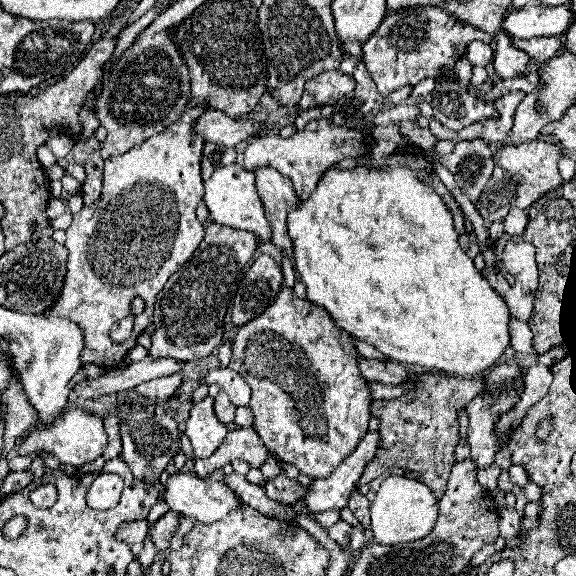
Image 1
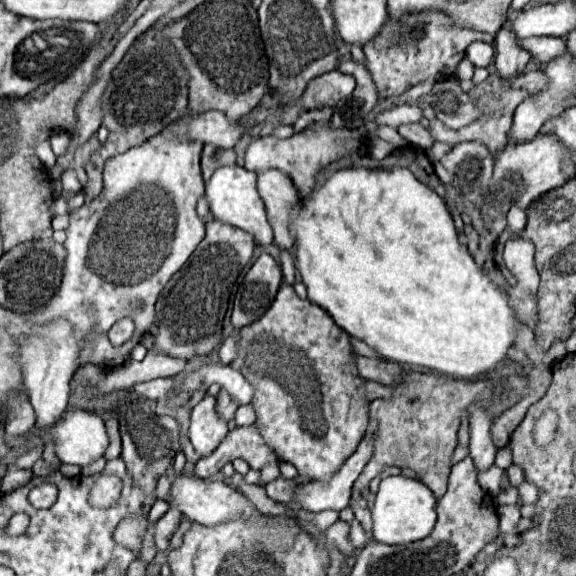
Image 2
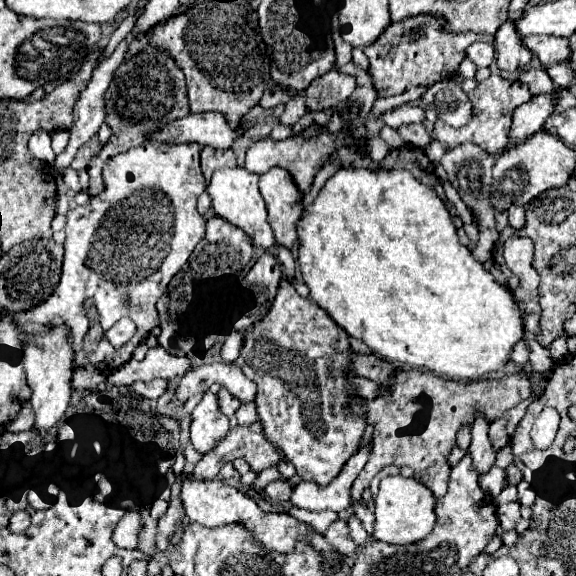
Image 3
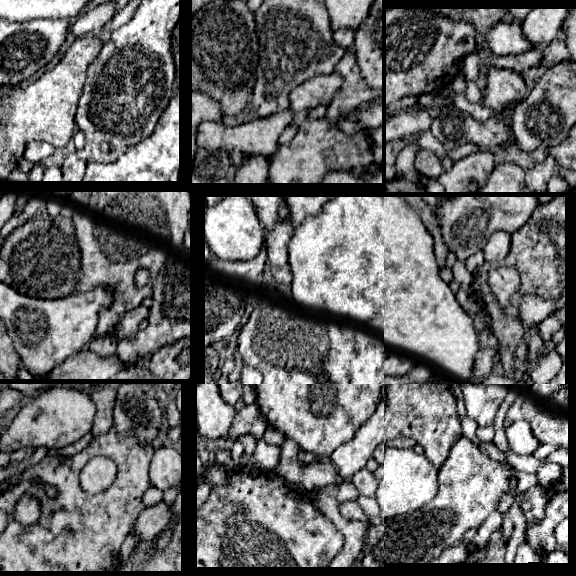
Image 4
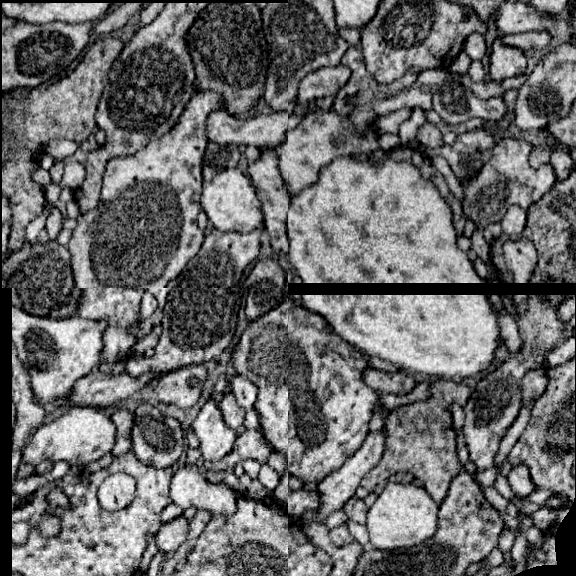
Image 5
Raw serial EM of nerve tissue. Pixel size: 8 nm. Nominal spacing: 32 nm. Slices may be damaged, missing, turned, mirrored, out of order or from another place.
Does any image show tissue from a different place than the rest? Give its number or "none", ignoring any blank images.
none

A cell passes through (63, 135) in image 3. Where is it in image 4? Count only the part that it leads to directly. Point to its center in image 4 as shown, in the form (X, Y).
(37, 152)

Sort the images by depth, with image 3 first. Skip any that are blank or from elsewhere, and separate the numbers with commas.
3, 2, 1, 5, 4

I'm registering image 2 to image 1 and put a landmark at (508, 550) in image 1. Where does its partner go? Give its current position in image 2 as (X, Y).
(508, 550)

